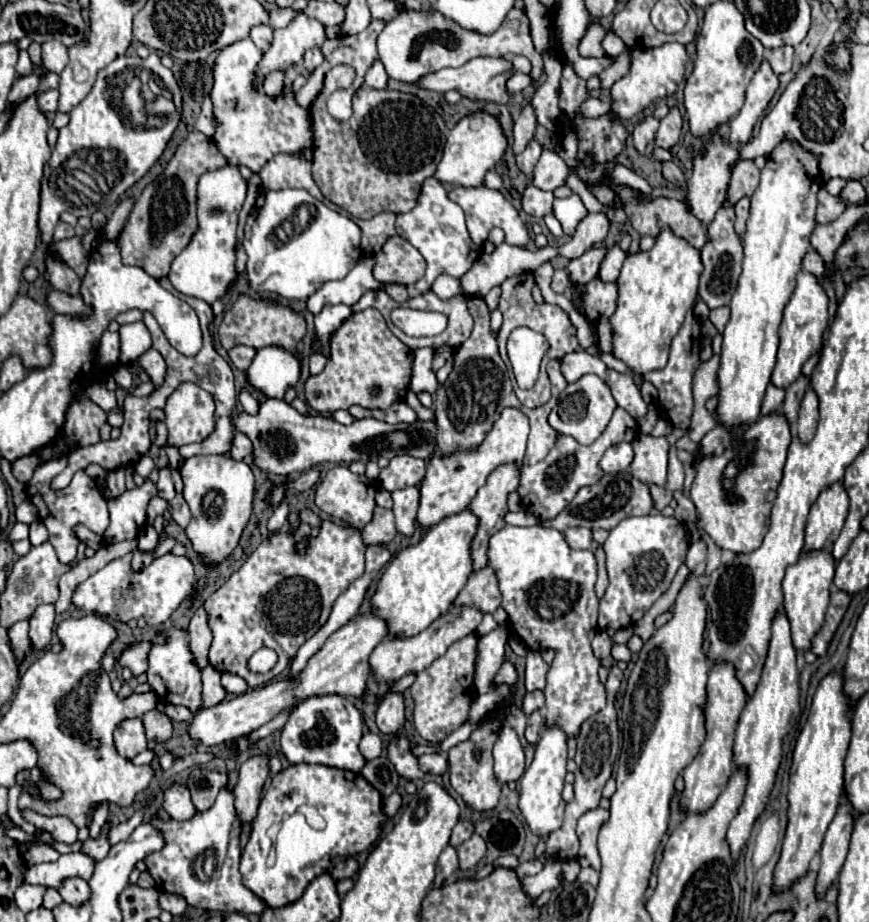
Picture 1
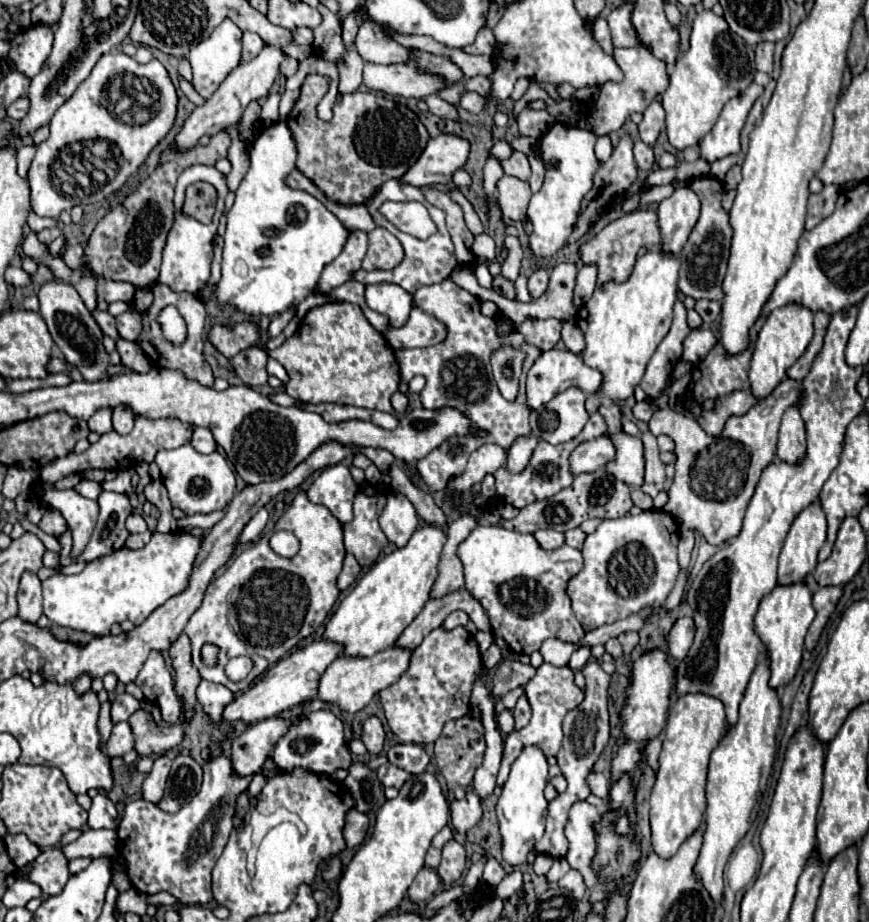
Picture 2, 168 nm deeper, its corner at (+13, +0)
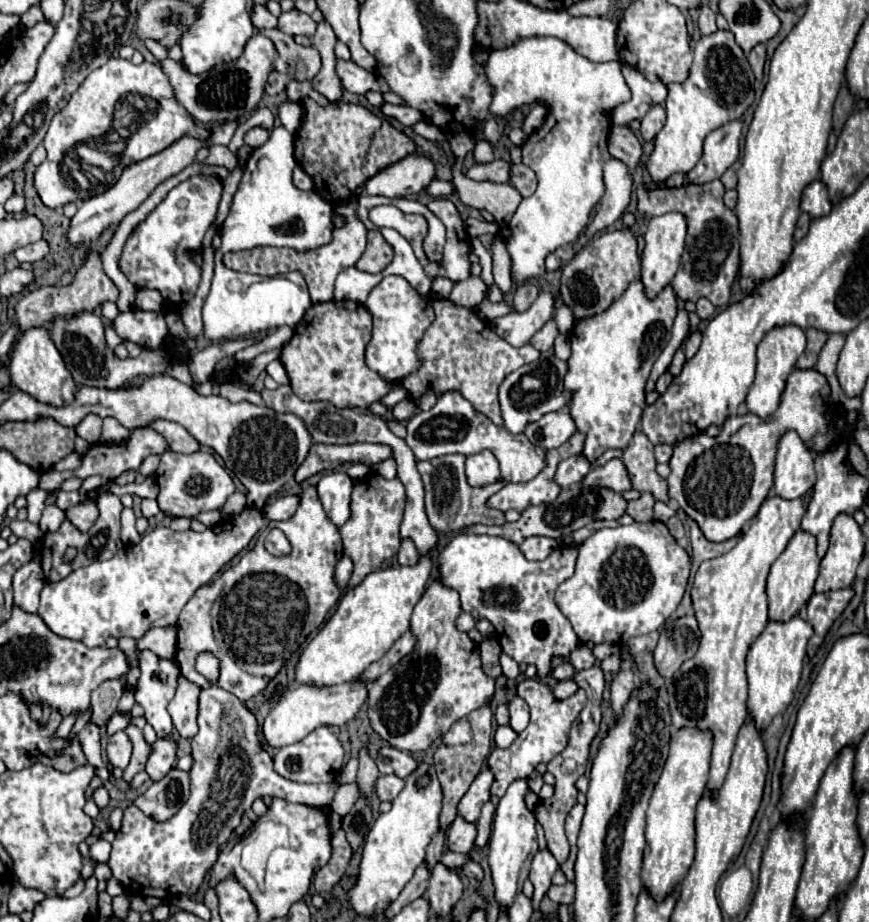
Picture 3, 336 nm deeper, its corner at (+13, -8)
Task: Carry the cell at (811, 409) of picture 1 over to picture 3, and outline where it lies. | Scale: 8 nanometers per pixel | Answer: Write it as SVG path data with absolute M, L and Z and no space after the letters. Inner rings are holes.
M787 432L777 446L775 464L775 494L785 500L795 500L805 494L815 484L813 454L805 448L797 432Z

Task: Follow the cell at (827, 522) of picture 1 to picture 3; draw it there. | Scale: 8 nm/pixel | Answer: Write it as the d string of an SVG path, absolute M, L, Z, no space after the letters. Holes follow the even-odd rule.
M803 530L795 532L795 536L789 540L783 554L773 562L769 576L767 576L767 602L769 602L769 620L785 622L799 614L801 606L807 604L807 600L813 594L813 584L819 574L819 558L817 558L817 544L815 538Z

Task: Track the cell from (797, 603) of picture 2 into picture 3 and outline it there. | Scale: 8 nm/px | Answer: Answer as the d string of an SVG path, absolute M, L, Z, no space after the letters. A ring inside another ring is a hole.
M799 616L789 622L769 622L761 636L753 642L747 654L747 678L749 678L749 700L747 712L759 734L765 734L767 726L777 714L783 714L791 704L801 678L801 666L805 658L805 646L813 636L813 628Z

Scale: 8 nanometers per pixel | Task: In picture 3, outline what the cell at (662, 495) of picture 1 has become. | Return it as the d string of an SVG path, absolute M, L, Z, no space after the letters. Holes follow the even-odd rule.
M643 492L639 500L631 500L631 502L627 504L627 510L625 510L625 512L627 512L633 520L637 520L637 522L649 522L649 520L653 520L653 504L655 504L653 494Z

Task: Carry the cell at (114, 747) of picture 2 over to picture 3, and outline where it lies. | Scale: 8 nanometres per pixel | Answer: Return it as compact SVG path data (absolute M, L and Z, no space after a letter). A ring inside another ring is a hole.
M117 732L117 734L113 734L109 738L107 758L117 768L125 768L129 764L129 758L131 758L131 740L127 738L125 732Z

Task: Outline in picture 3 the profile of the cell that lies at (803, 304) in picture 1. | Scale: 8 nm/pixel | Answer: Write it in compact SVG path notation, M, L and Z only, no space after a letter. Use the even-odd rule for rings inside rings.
M779 326L765 334L761 344L757 346L757 372L755 372L755 380L753 380L747 400L745 400L749 412L753 412L765 420L777 410L787 376L793 372L797 358L803 354L805 342L807 342L805 332L799 326Z

